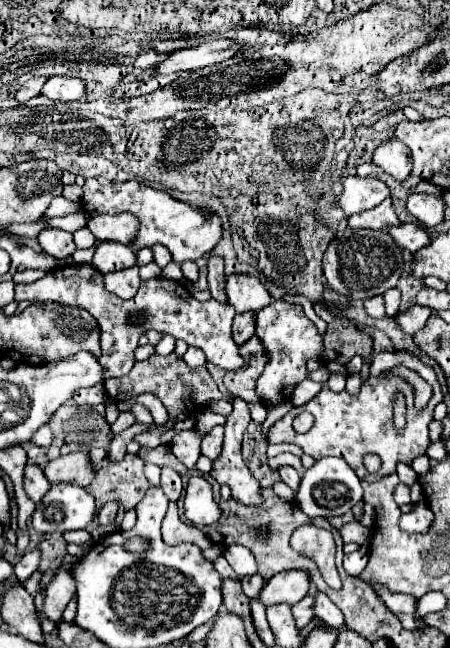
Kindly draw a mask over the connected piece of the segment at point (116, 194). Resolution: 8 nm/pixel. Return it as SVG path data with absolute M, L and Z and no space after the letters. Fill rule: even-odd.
M87 178L83 186L83 204L89 204L89 210L95 214L119 214L119 212L131 212L139 218L141 230L137 236L137 242L133 244L133 250L151 246L151 244L163 244L173 254L173 260L177 264L191 260L201 262L205 256L211 254L211 250L219 244L223 232L221 232L221 218L219 214L209 214L207 210L199 210L197 206L189 202L181 202L171 198L167 192L153 190L145 184L139 184L135 180L131 182L99 182L97 178Z

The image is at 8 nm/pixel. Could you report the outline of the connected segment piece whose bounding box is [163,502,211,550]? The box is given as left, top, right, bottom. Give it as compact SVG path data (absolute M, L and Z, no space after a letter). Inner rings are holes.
M171 502L169 504L169 510L167 510L167 516L163 520L163 540L171 546L175 544L181 544L181 542L193 542L195 546L199 546L201 550L209 548L211 546L211 540L195 526L189 526L189 524L183 524L179 520L179 514L177 514L177 504Z

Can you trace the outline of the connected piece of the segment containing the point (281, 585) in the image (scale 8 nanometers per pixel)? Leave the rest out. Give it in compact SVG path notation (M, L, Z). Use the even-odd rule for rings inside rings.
M289 570L269 578L259 592L263 606L275 604L297 604L309 592L309 576L303 570Z

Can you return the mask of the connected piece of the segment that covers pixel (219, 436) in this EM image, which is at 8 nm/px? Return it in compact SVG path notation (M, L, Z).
M215 426L211 428L209 436L203 438L203 444L201 444L201 454L207 456L207 458L217 458L217 454L221 452L221 442L223 442L223 426Z

